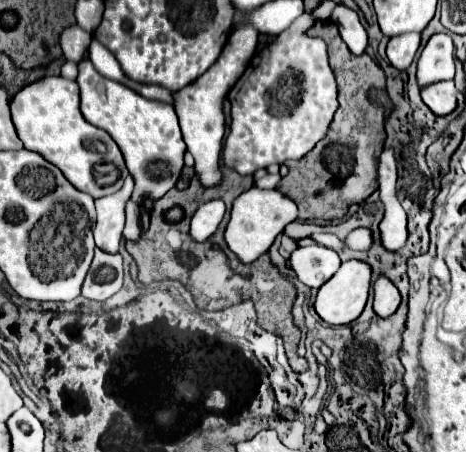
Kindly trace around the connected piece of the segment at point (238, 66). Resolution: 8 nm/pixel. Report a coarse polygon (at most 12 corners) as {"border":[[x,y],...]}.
{"border":[[237,27],[221,59],[177,91],[177,117],[203,187],[221,183],[223,99],[259,33]]}

